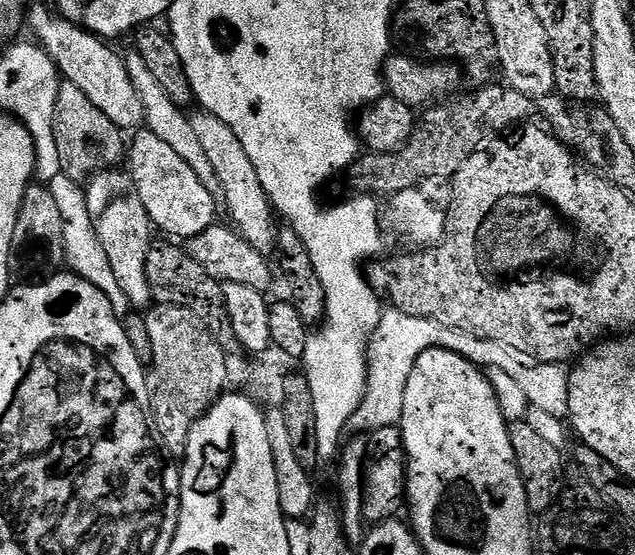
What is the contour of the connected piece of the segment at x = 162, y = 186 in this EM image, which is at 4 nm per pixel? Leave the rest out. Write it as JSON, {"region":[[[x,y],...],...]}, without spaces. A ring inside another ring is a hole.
{"region":[[[143,129],[135,136],[136,139],[129,143],[129,174],[152,224],[167,234],[164,236],[174,237],[179,241],[191,240],[215,225],[217,199],[209,193],[209,189],[205,189],[205,185],[201,185],[201,177],[197,177],[197,173],[189,169],[186,161],[153,132]]]}

